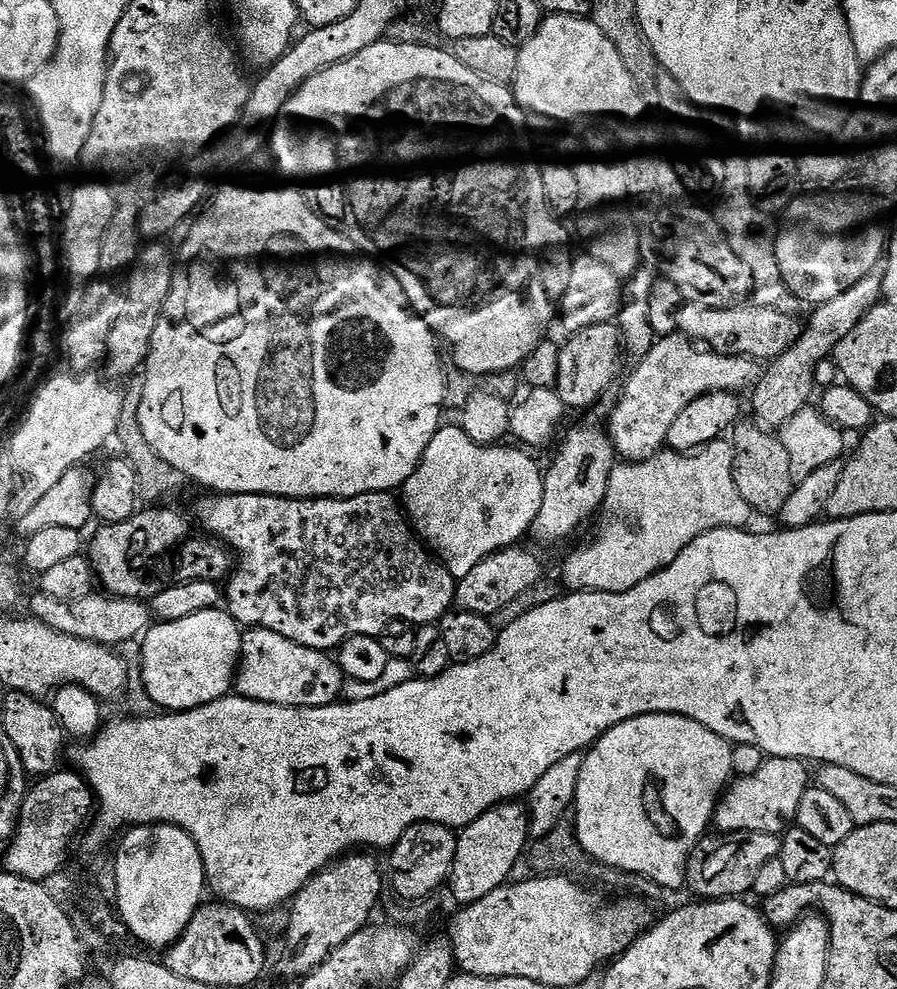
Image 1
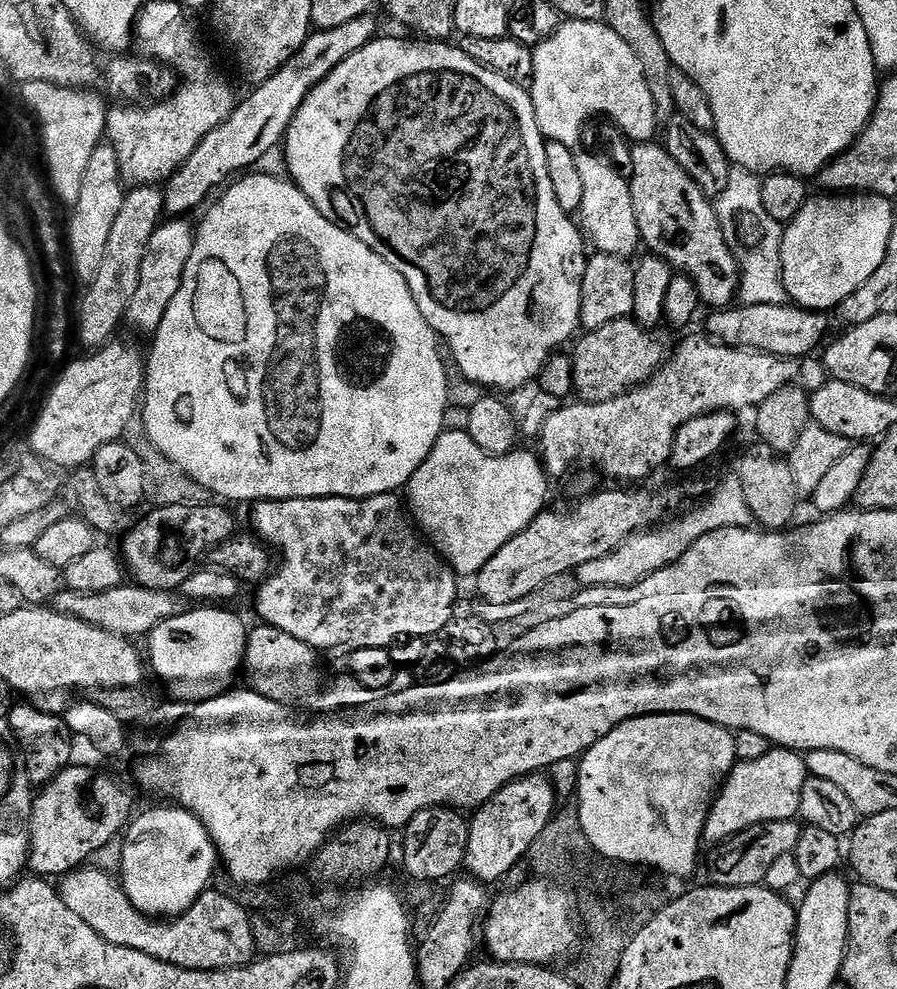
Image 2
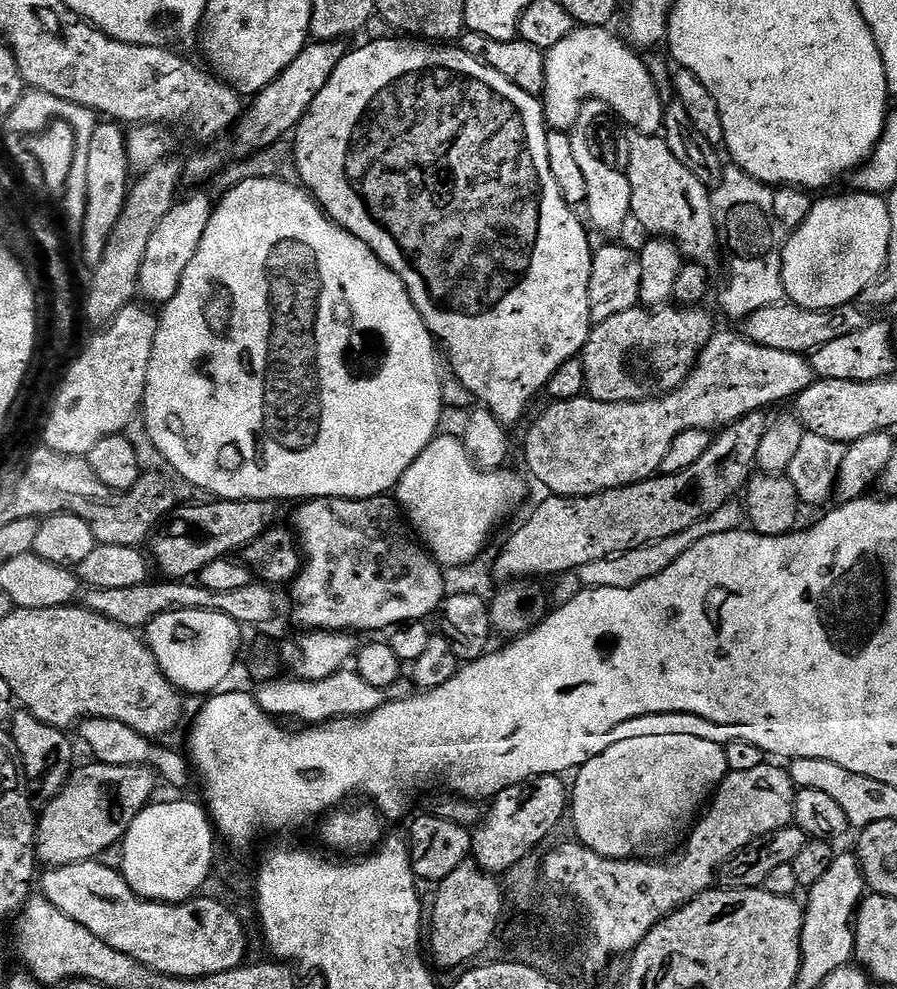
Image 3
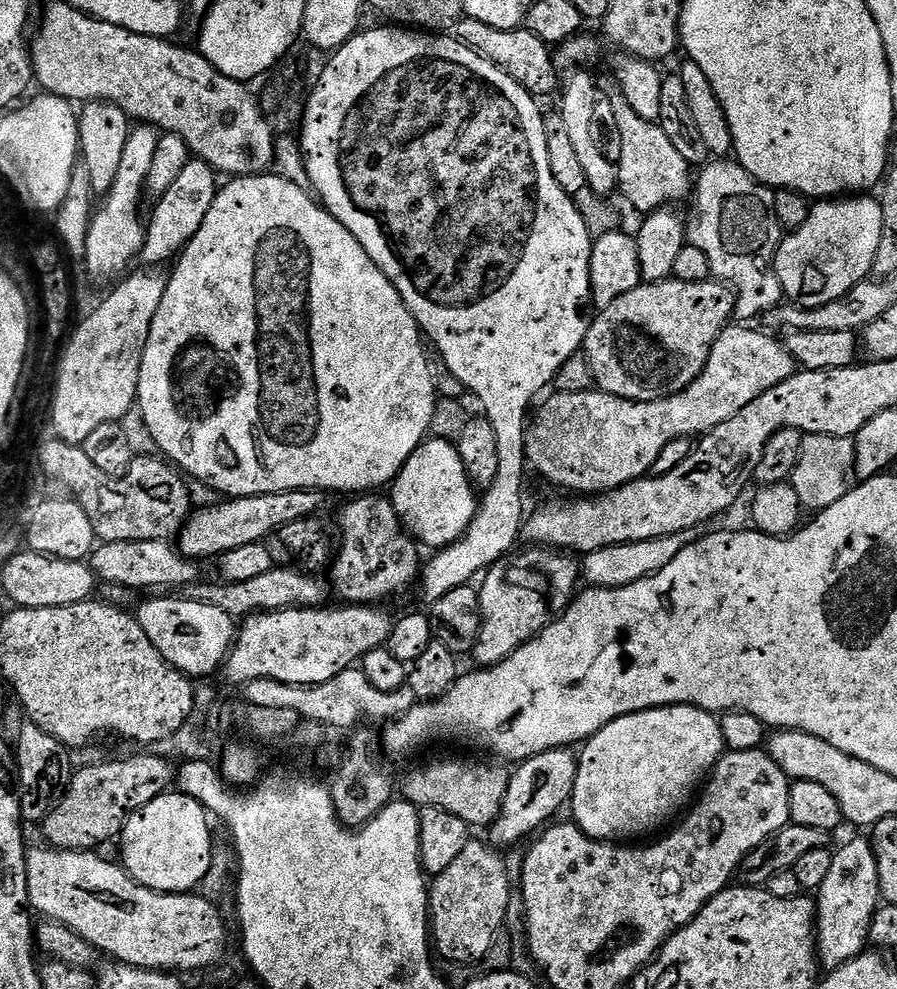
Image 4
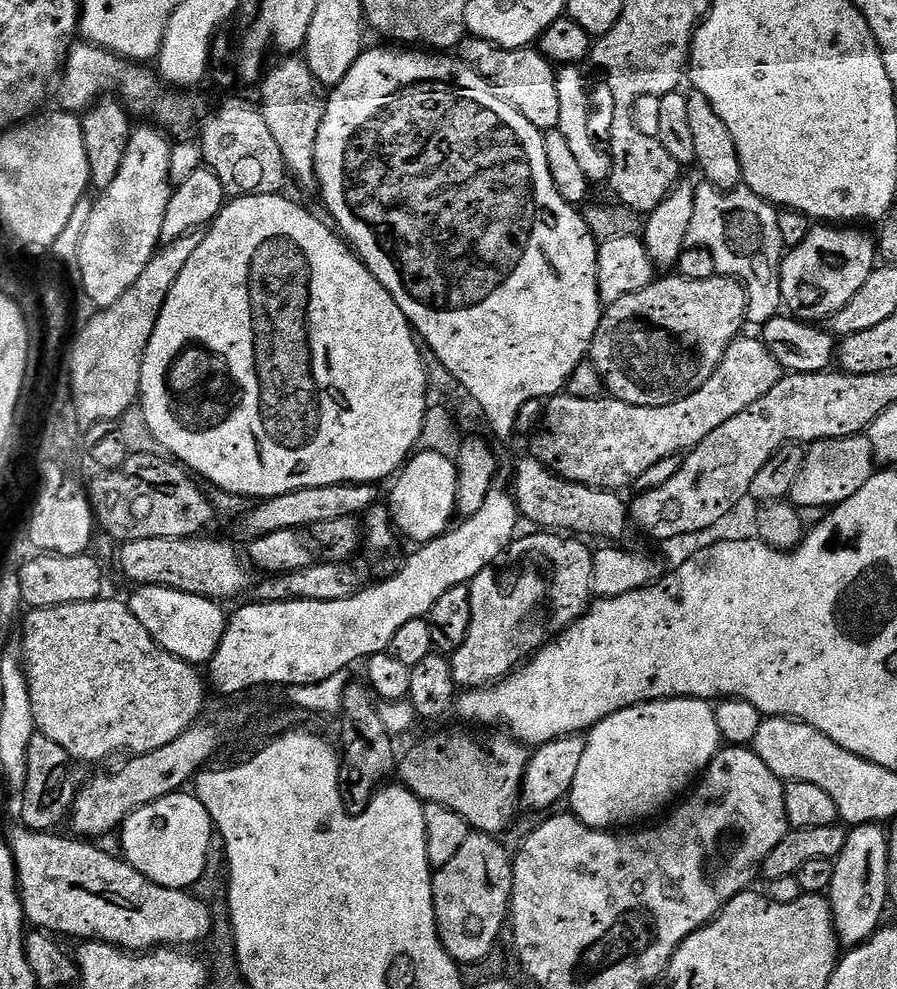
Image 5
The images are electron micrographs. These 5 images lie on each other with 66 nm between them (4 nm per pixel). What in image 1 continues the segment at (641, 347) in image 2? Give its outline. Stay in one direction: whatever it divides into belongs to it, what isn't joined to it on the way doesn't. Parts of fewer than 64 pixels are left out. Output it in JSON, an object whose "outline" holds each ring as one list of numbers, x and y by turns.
{"outline":[[610,323,586,326,567,338,568,345,565,343,560,351,560,374,555,391,560,392,560,400,566,407,588,408,611,390,616,379,621,379,620,363,626,357,622,333,615,323]]}

